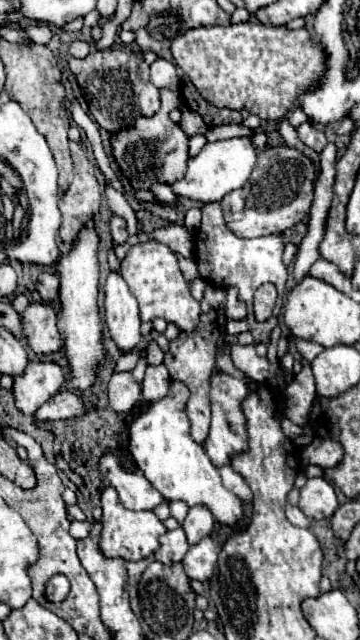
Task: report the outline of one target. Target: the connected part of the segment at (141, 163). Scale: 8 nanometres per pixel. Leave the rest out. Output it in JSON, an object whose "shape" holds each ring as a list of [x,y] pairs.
{"shape":[[[160,89],[160,111],[148,121],[136,121],[132,129],[112,135],[114,159],[120,165],[120,171],[128,177],[134,191],[150,189],[152,183],[172,183],[184,177],[188,161],[188,137],[184,131],[170,121],[168,113],[180,105],[180,91]]]}

